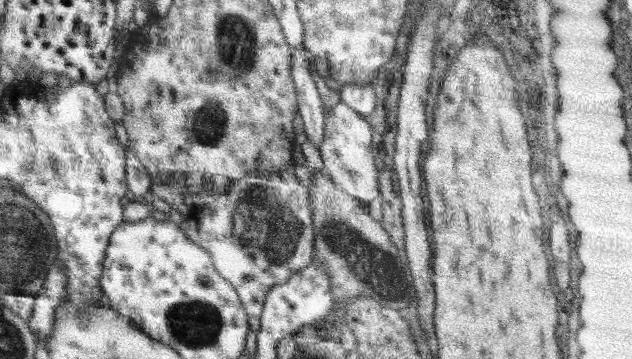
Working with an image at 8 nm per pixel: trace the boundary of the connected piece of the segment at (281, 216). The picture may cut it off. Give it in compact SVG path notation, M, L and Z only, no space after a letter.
M293 162L287 163L282 167L282 170L279 170L277 173L271 174L253 174L243 177L239 180L231 180L230 184L225 187L223 193L220 191L215 191L212 194L205 192L197 194L189 194L186 186L185 180L186 177L182 173L177 173L173 175L172 180L168 184L153 184L150 187L150 193L163 199L169 203L171 209L179 211L183 215L183 221L178 224L179 229L187 236L187 239L193 243L196 243L199 247L207 249L207 253L212 257L214 268L217 270L217 273L223 278L226 279L232 286L235 288L235 291L238 293L238 298L246 311L246 316L248 317L250 331L253 333L258 333L260 328L260 319L262 314L262 309L264 306L264 301L267 295L267 292L270 289L273 289L276 285L280 283L285 283L291 275L296 271L301 271L305 269L312 261L314 257L314 229L312 228L312 206L310 205L310 197L308 196L308 189L299 181L299 178L294 172L295 164Z

